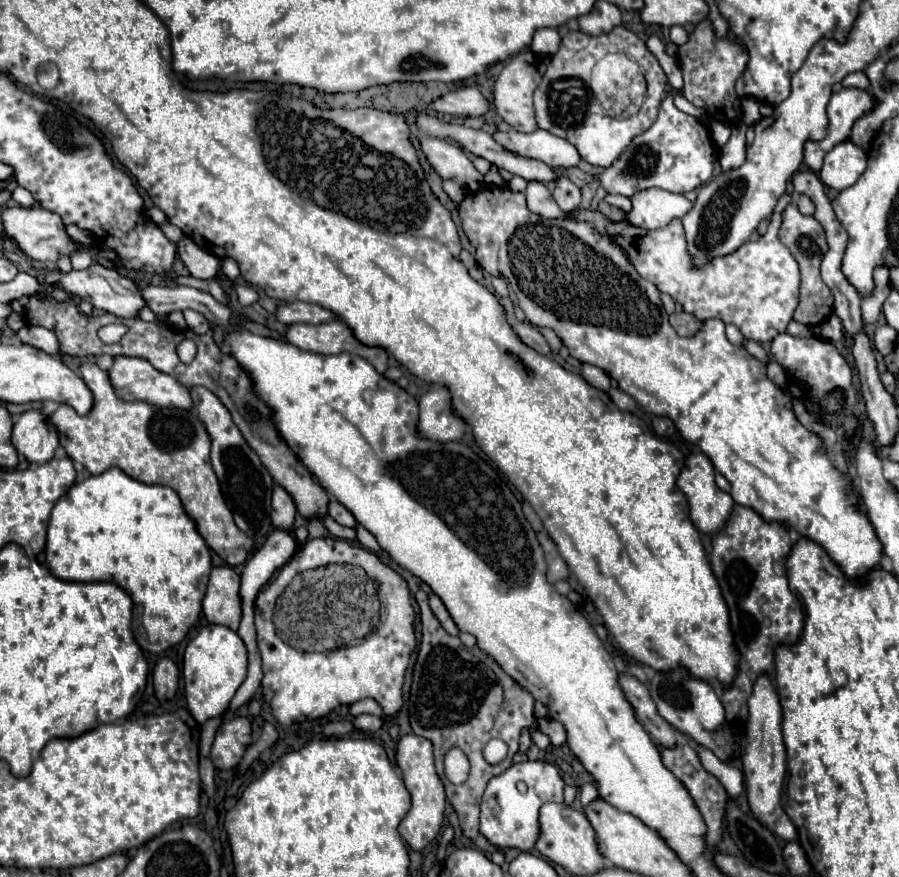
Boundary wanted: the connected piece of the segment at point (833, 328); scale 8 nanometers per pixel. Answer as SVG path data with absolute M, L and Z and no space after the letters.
M832 313L822 325L818 325L818 327L814 329L814 333L816 333L820 339L824 339L824 341L836 343L836 341L842 339L842 323L840 323L840 319L836 319L836 315Z

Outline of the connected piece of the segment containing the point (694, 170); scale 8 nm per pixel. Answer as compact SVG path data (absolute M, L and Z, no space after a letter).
M670 91L670 95L662 101L654 125L642 135L636 135L626 151L610 167L602 169L598 181L606 193L632 197L634 193L652 187L672 193L688 193L710 181L714 163L718 159L718 149L714 147L710 133L704 123L700 123L700 119L676 109L672 101L674 95L676 91Z

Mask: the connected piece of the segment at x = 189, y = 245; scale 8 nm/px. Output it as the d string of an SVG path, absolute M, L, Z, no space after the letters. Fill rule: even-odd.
M184 237L178 243L178 257L184 261L190 275L198 279L214 279L220 269L218 259L212 253L200 249L190 237Z

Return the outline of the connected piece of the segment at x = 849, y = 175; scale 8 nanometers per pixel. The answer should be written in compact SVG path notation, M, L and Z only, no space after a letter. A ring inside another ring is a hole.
M852 141L836 145L824 159L820 179L832 189L848 189L866 171L866 151Z

